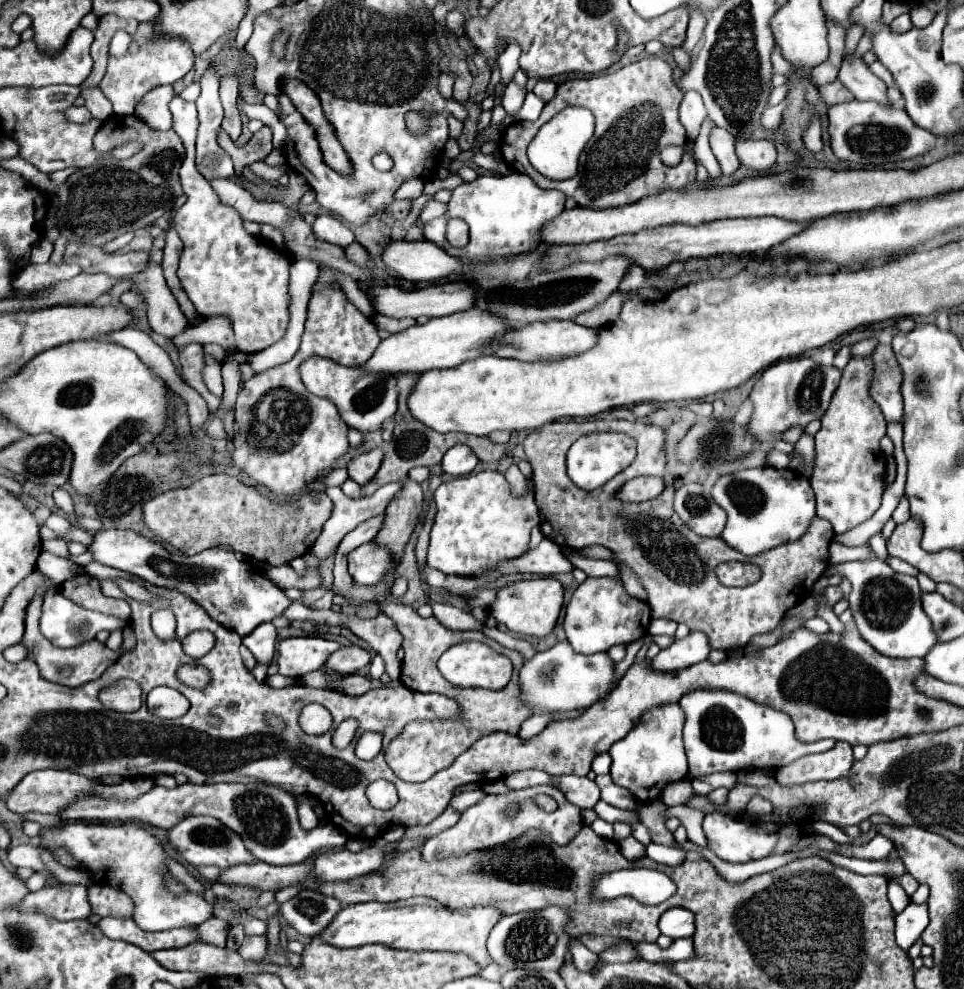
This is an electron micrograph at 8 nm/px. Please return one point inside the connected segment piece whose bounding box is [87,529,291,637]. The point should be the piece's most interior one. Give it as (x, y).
(234, 594)

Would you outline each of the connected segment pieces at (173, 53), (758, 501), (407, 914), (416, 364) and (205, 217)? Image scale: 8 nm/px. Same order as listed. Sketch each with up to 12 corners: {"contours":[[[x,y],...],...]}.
{"contours":[[[159,39],[109,57],[101,81],[114,115],[193,69],[181,39]],[[741,469],[711,495],[721,537],[749,557],[797,541],[815,517],[807,477]],[[427,897],[341,909],[317,939],[467,953],[483,969],[495,907]],[[467,309],[379,343],[367,373],[423,373],[491,353],[507,331]],[[169,103],[187,149],[177,277],[237,351],[289,325],[293,259],[249,235],[195,169],[195,103]]]}

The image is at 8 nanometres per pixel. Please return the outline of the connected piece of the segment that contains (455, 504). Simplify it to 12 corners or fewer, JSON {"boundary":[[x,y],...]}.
{"boundary":[[497,471],[441,483],[427,565],[521,557],[539,511]]}

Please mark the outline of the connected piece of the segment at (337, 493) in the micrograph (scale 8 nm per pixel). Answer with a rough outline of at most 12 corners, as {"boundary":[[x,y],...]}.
{"boundary":[[387,483],[371,497],[325,492],[335,505],[311,553],[319,561],[359,523],[385,513],[403,483]]}

